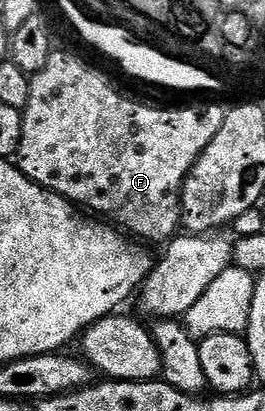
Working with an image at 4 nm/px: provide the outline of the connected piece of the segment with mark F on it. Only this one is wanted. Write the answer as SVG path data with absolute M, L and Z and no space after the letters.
M56 49L49 56L45 68L41 68L41 72L31 75L29 104L21 113L23 127L21 128L21 144L17 155L17 165L22 174L29 180L36 182L38 186L52 190L54 194L61 195L76 207L122 228L128 235L142 240L144 243L160 242L160 244L166 244L176 237L181 230L185 180L191 169L197 164L199 157L205 152L205 148L209 148L209 144L213 144L213 136L217 136L217 132L221 132L221 124L225 124L227 110L219 106L175 106L172 110L162 110L159 106L146 106L143 102L134 102L133 99L126 98L121 91L114 90L110 80L97 67L90 66L85 59L78 58L75 54L66 54L65 51Z

